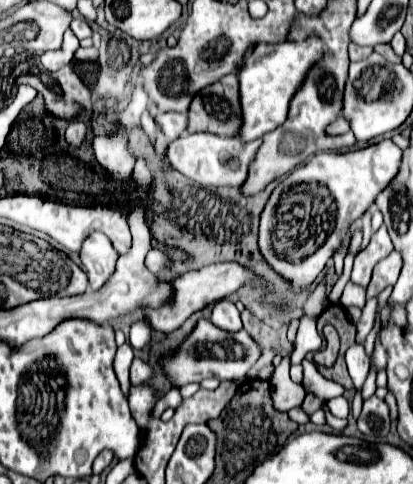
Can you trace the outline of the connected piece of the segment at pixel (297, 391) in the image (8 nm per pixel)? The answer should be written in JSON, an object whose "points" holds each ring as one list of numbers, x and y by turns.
{"points":[[284,357,274,371,274,377,270,379,272,403,278,411,288,411,290,407,298,407,306,397,304,387,290,379,288,369,290,369,290,357]]}

